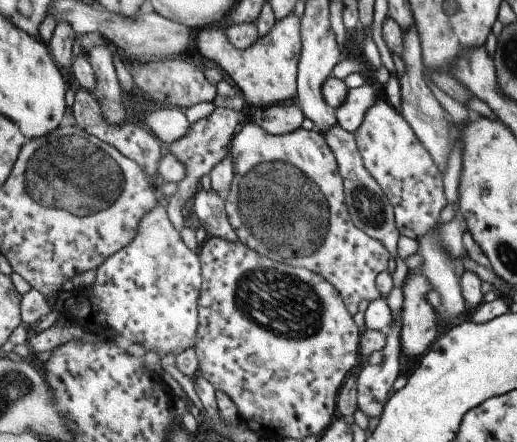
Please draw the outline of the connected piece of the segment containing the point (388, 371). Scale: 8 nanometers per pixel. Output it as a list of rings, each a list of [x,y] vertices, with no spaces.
[[[398,312],[385,330],[385,343],[381,348],[382,360],[376,366],[364,366],[358,374],[356,384],[357,409],[372,418],[379,418],[392,382],[398,375],[400,356],[400,324],[402,313]]]

